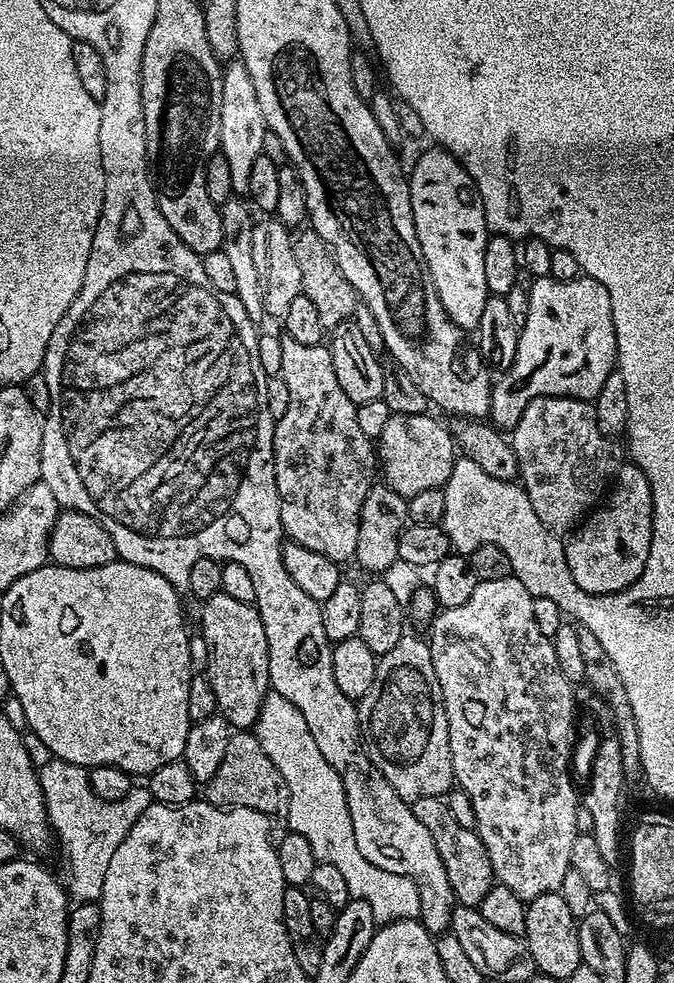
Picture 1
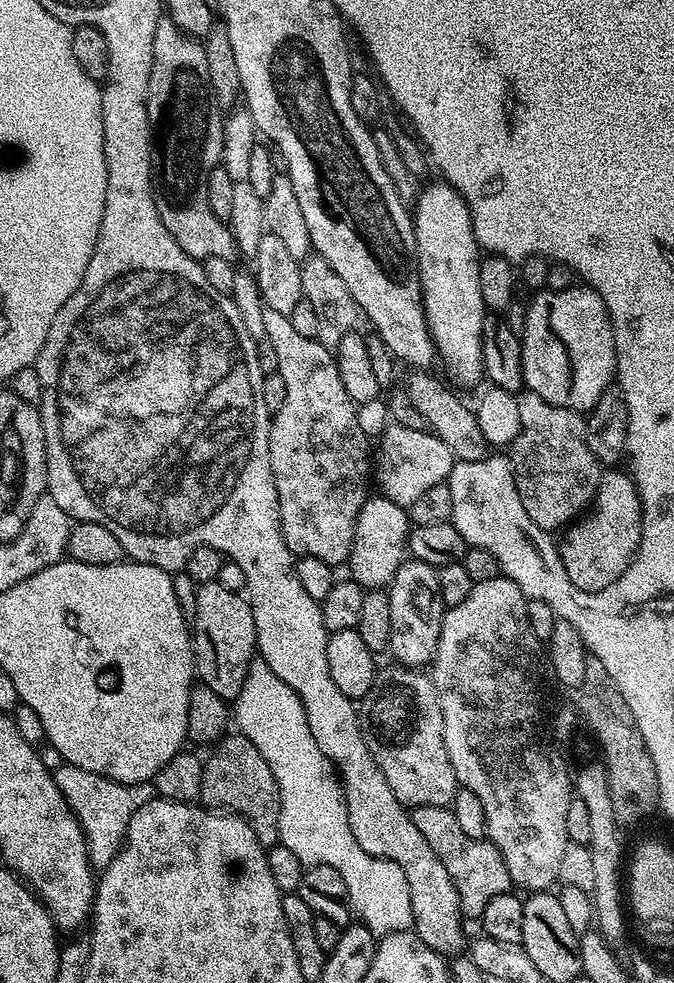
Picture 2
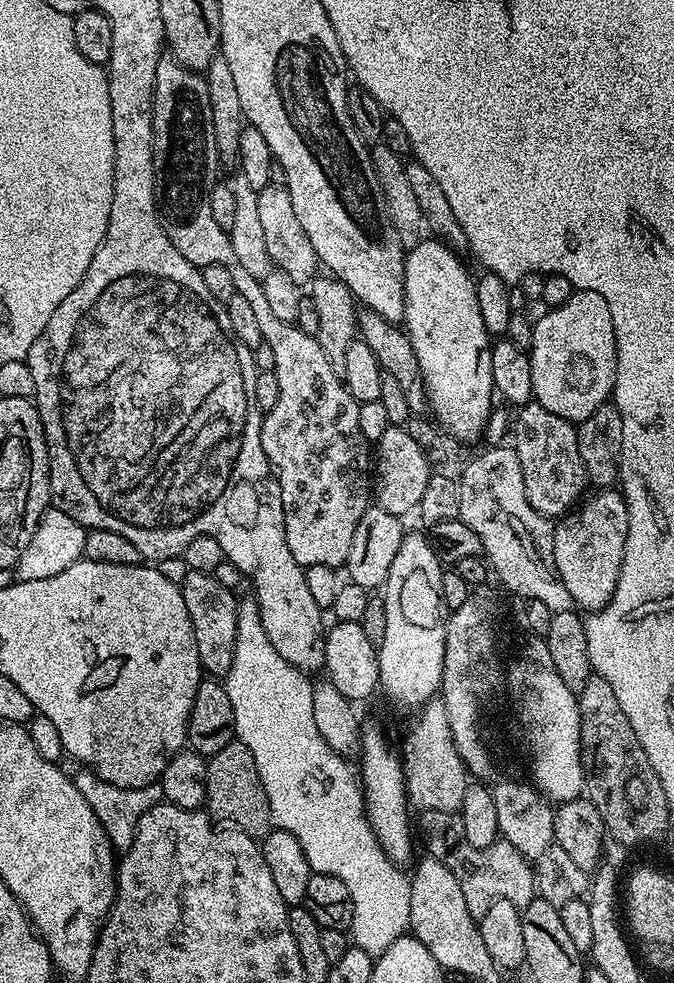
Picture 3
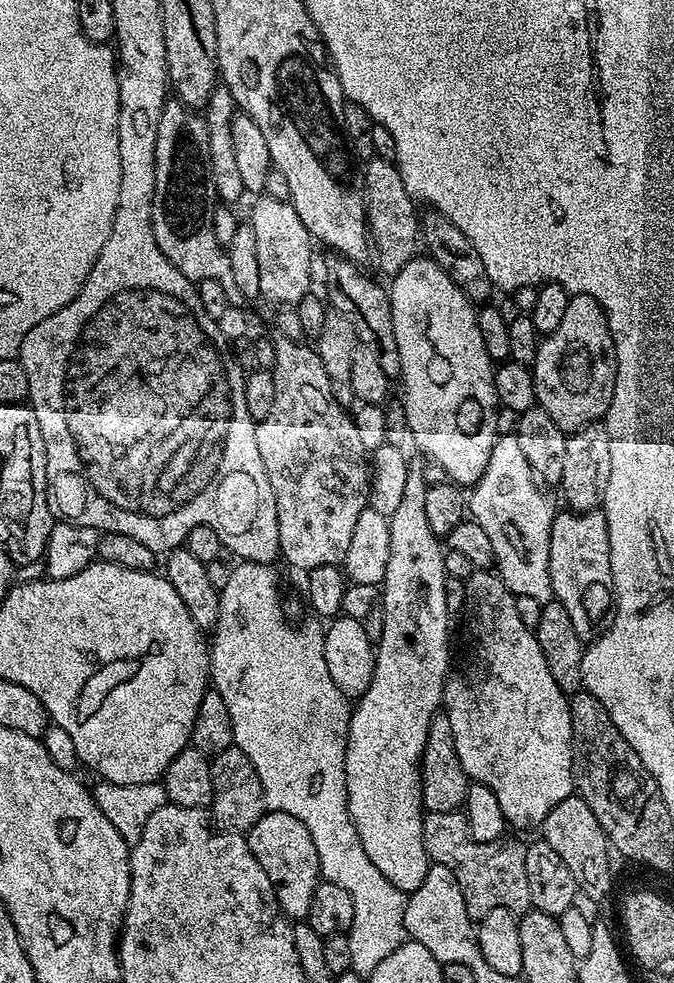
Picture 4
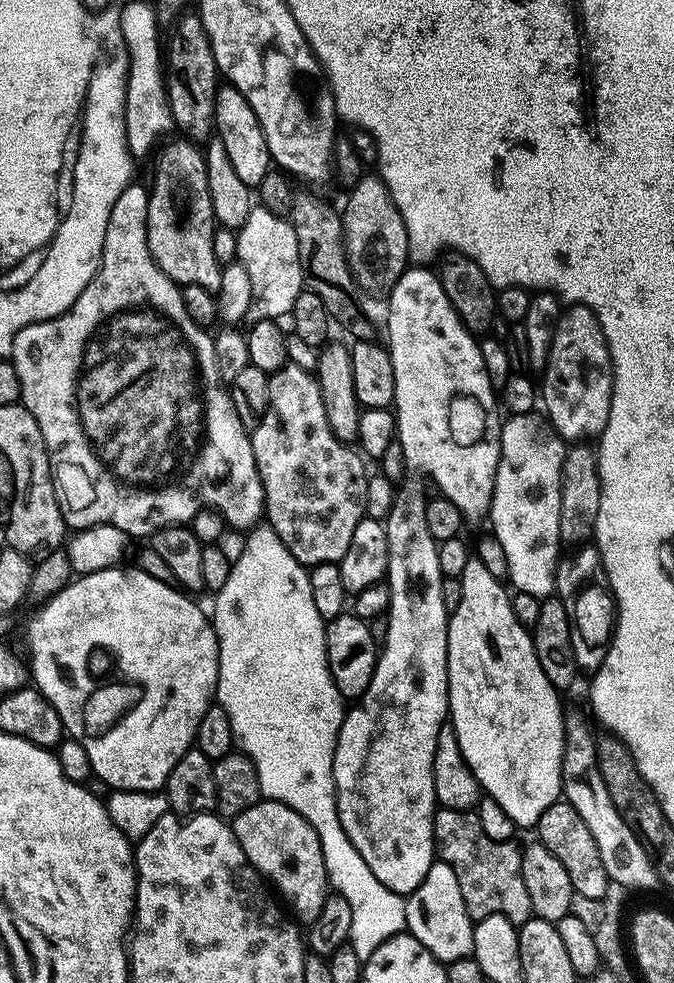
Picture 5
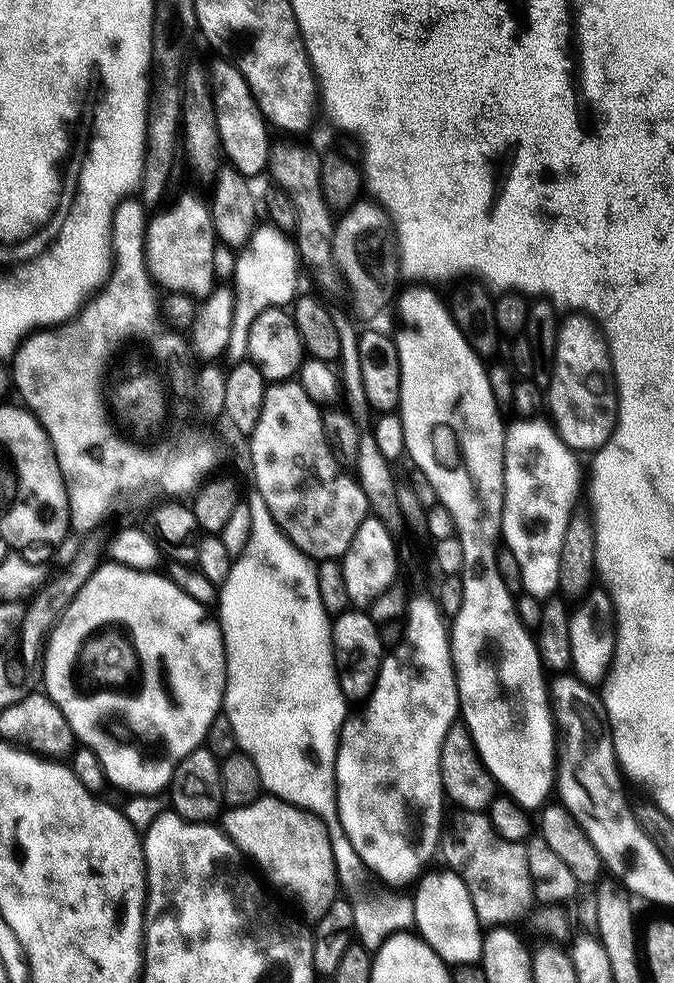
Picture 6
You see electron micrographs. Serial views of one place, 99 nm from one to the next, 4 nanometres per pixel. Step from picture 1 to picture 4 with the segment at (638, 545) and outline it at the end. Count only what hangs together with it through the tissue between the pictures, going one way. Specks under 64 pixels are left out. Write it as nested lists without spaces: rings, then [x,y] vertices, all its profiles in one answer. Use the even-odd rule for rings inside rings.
[[[557,511],[550,530],[550,582],[552,594],[571,617],[578,638],[583,642],[600,639],[612,625],[616,587],[612,584],[610,534],[603,511]]]

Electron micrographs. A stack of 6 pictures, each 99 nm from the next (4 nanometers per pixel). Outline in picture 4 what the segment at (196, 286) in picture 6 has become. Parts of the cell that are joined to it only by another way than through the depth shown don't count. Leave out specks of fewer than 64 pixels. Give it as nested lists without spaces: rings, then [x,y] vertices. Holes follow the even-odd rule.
[[[172,98],[165,103],[162,118],[158,122],[158,142],[156,143],[156,181],[154,182],[154,202],[152,203],[152,229],[158,250],[170,258],[186,278],[193,282],[217,279],[229,298],[237,295],[234,270],[230,270],[230,258],[225,245],[214,238],[214,210],[218,197],[214,182],[210,178],[210,134],[206,130],[203,115],[195,108],[188,108]]]

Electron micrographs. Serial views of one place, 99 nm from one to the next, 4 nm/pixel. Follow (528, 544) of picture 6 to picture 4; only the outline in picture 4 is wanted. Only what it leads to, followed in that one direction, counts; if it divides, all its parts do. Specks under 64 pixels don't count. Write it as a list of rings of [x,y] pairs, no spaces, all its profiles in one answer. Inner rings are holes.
[[[501,435],[490,454],[490,462],[486,462],[486,470],[482,474],[482,478],[471,489],[467,501],[471,519],[476,520],[478,526],[482,526],[482,530],[486,530],[486,534],[494,546],[494,558],[496,559],[494,568],[500,581],[516,597],[529,596],[545,604],[553,599],[549,572],[550,530],[553,528],[556,506],[539,487],[541,488],[541,485],[536,481],[536,475],[530,462],[526,462],[526,454],[522,454],[521,448],[518,447],[516,435]]]

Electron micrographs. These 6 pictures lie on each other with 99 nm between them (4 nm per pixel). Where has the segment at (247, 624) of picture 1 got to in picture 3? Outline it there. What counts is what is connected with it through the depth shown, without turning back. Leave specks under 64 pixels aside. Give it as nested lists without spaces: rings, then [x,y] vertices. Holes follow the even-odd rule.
[[[185,571],[183,575],[184,580],[179,581],[180,593],[186,602],[186,614],[190,614],[190,626],[194,630],[194,642],[198,646],[200,667],[209,677],[223,678],[230,670],[230,662],[234,662],[234,642],[238,634],[237,593],[222,586],[211,572]]]

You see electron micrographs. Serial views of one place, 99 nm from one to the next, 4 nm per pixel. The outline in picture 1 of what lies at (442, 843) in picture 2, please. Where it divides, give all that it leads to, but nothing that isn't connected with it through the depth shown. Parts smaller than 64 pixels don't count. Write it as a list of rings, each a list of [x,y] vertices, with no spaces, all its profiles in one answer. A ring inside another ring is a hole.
[[[439,796],[418,798],[411,801],[412,813],[426,830],[430,830],[430,838],[434,838],[434,846],[438,850],[438,858],[442,858],[442,866],[446,870],[446,878],[450,878],[452,893],[456,895],[457,905],[474,908],[490,894],[496,880],[494,870],[490,866],[490,854],[486,846],[482,846],[482,838],[475,828],[458,826],[454,814],[450,814],[447,803]]]

